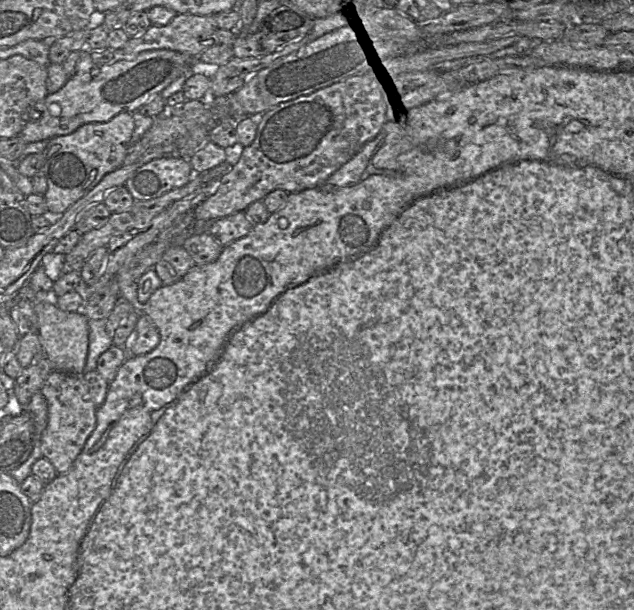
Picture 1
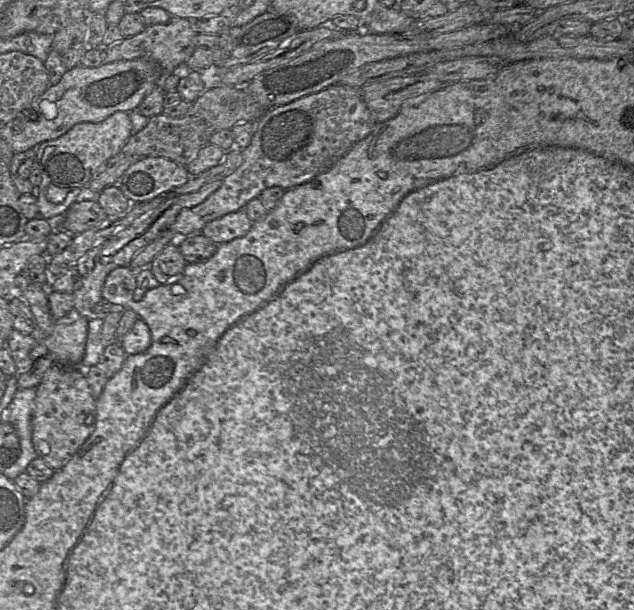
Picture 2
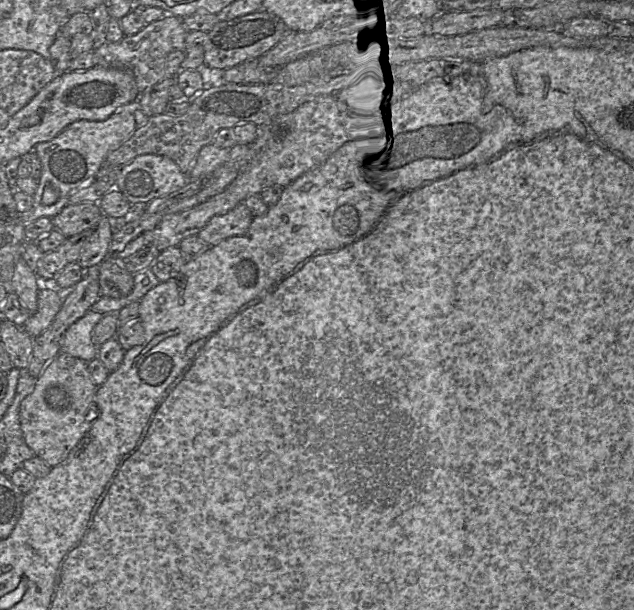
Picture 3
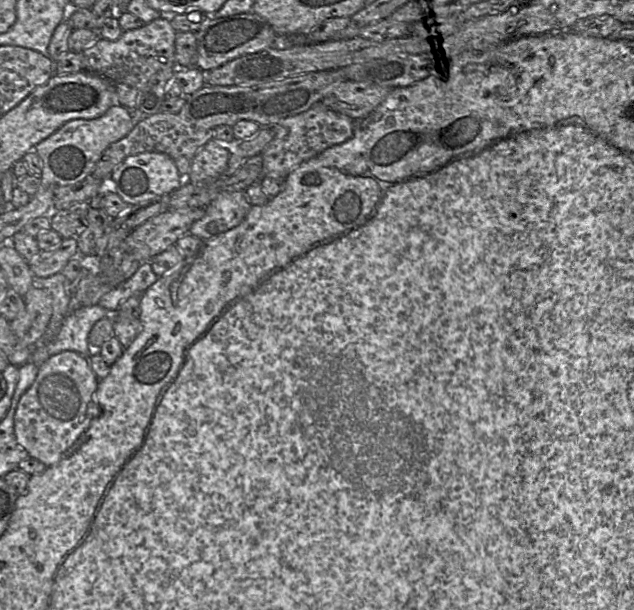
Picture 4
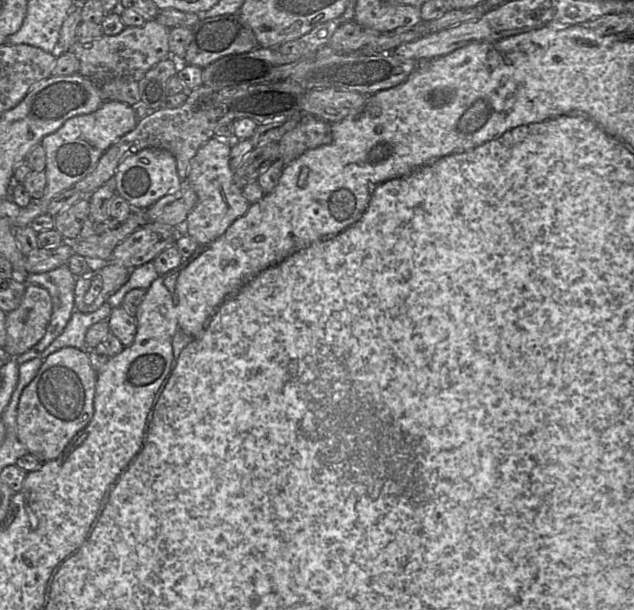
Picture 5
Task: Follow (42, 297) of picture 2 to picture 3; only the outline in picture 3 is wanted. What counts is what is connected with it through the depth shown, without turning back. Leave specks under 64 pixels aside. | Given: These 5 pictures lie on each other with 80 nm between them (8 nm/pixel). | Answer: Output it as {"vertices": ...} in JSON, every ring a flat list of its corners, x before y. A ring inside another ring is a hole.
{"vertices":[[23,258,16,263,11,284,22,304,30,313,35,313,38,308,38,292,44,287,42,278,37,276]]}

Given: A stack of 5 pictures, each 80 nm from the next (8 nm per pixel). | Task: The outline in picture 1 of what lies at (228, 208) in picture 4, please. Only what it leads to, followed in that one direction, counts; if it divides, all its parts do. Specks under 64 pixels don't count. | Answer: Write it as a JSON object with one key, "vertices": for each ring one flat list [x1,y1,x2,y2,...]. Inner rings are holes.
{"vertices":[[237,212,211,222,207,232,221,246,227,246,231,242,245,237,252,227,253,224,245,212]]}

